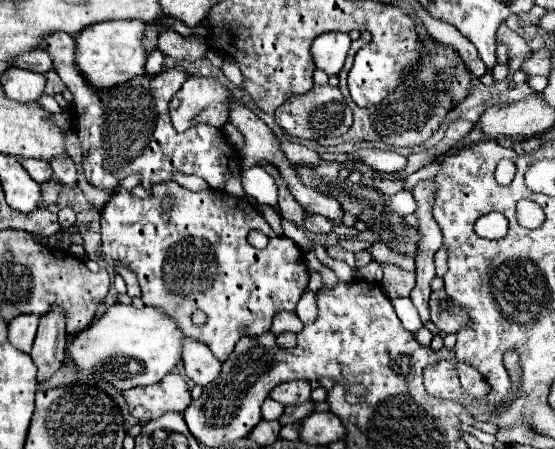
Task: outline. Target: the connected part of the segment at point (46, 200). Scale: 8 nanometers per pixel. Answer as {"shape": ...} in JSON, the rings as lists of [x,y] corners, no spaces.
{"shape":[[[49,180],[41,186],[41,200],[39,200],[39,206],[41,208],[47,208],[47,206],[53,206],[53,204],[59,204],[61,202],[61,190],[63,186],[57,182],[57,180]]]}

